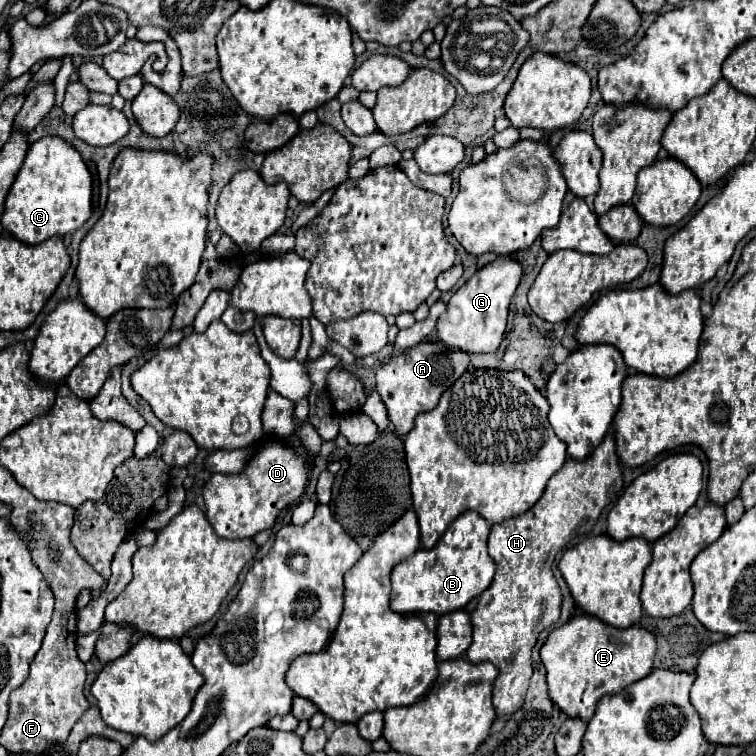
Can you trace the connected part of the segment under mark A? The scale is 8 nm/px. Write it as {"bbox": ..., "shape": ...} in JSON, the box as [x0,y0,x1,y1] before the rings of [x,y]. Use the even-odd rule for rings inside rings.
{"bbox":[376,342,468,436],"shape":[[[420,342],[418,346],[392,356],[376,372],[376,392],[388,408],[388,418],[400,436],[414,428],[414,418],[420,412],[428,412],[438,404],[442,392],[452,386],[468,370],[468,354],[460,350],[448,350],[444,342]]]}

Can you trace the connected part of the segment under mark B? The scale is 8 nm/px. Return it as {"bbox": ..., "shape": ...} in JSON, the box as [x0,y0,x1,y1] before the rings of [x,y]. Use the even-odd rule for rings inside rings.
{"bbox":[390,512,496,616],"shape":[[[476,512],[460,514],[436,542],[434,548],[420,548],[392,570],[390,606],[394,612],[434,612],[438,616],[464,608],[492,582],[496,564],[486,550],[490,524]]]}

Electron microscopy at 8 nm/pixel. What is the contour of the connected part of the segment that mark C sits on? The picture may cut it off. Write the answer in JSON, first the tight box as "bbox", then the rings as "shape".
{"bbox":[2,136,92,244],"shape":[[[60,136],[36,140],[6,196],[2,226],[24,244],[40,244],[52,236],[78,230],[92,216],[92,176],[82,156]]]}

